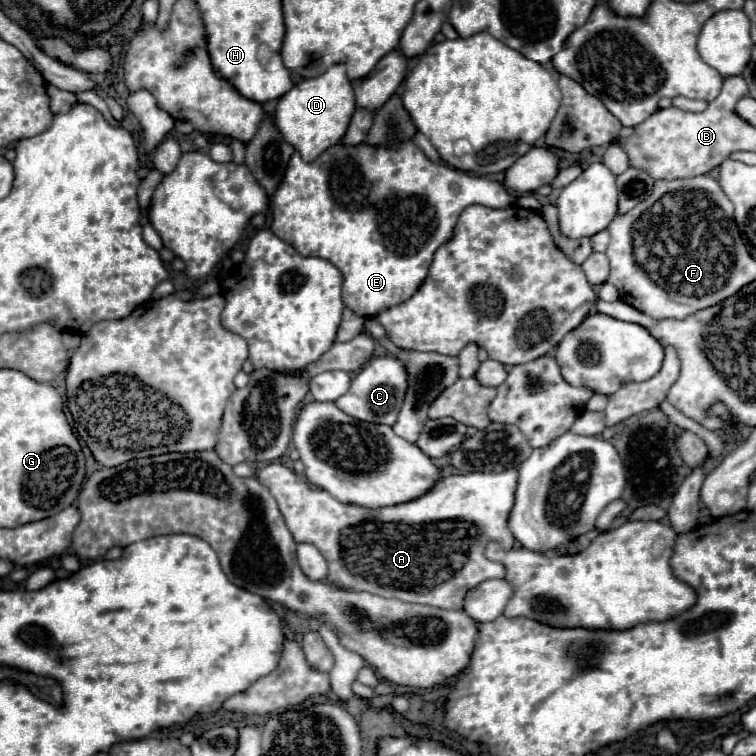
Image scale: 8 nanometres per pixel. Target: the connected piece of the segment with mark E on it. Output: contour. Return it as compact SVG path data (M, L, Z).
M412 140L400 142L398 148L370 146L370 144L364 144L364 142L356 144L356 146L344 146L342 142L338 142L338 144L330 146L326 152L322 152L314 162L304 162L298 152L292 154L292 158L288 162L288 168L286 168L286 174L284 174L282 182L278 184L274 196L272 196L272 230L274 230L274 234L278 234L278 238L282 238L290 246L294 246L294 250L298 250L298 254L318 256L318 258L324 258L324 260L332 262L334 266L338 266L338 270L344 276L344 284L342 284L342 302L344 302L344 306L354 310L358 316L370 318L370 316L374 316L374 314L378 314L378 312L382 312L382 310L386 310L390 306L402 304L404 300L408 300L420 288L420 284L424 282L424 278L426 278L426 274L430 270L434 252L438 250L438 246L442 246L444 242L448 242L452 238L454 224L456 224L458 216L462 214L462 210L466 206L482 204L482 206L488 206L488 208L506 208L514 200L516 198L500 182L460 172L460 170L456 170L456 168L452 168L448 164L432 162L430 158L426 158L426 154Z

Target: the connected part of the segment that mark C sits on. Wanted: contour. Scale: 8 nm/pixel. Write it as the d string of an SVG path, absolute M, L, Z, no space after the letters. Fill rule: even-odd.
M390 356L372 358L354 378L350 390L336 400L336 406L350 414L352 418L374 422L374 424L388 424L392 426L398 418L398 410L402 408L402 398L406 392L406 370L402 362Z

